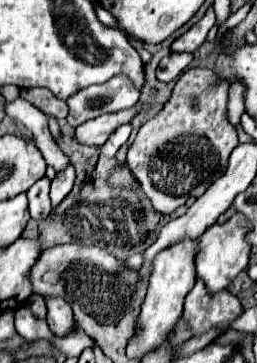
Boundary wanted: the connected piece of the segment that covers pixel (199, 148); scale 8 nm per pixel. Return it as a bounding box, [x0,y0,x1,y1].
[126,68,238,214]

